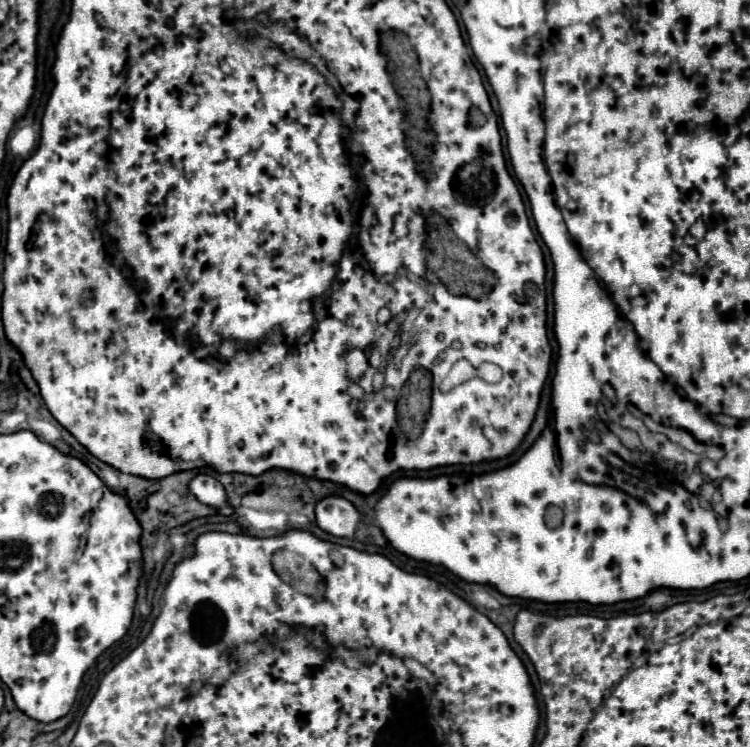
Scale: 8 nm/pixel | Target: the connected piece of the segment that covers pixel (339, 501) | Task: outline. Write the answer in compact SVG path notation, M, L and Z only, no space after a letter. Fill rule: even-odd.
M333 495L319 501L315 507L318 527L336 537L352 537L360 521L356 507L343 497Z

